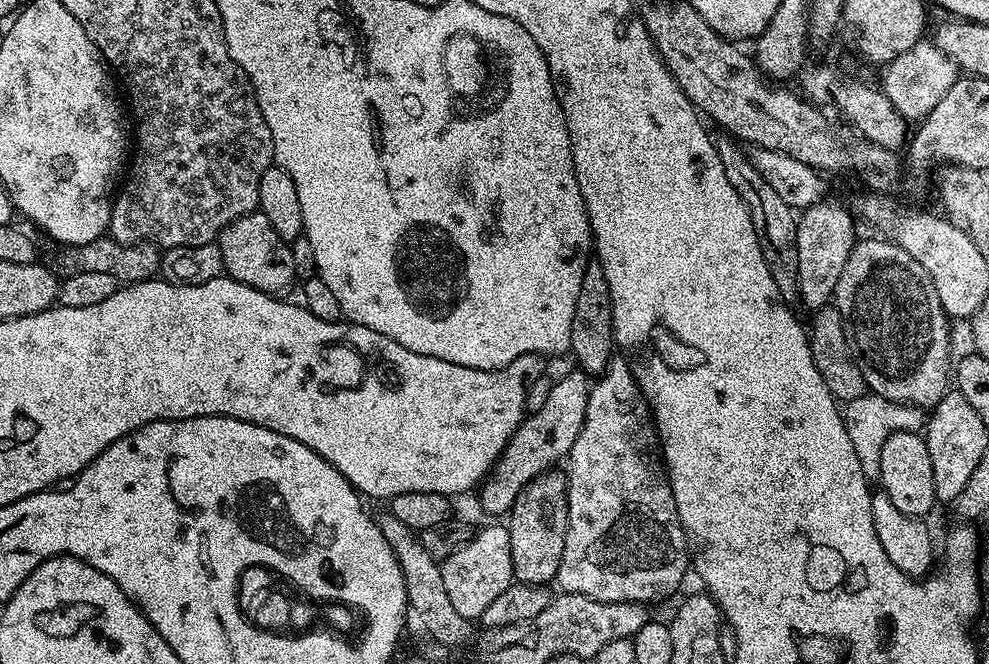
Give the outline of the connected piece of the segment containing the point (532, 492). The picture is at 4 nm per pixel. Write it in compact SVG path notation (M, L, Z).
M549 470L535 476L518 494L512 511L507 513L510 534L510 558L513 581L521 584L548 586L562 566L562 550L566 547L568 529L568 478L563 471Z

